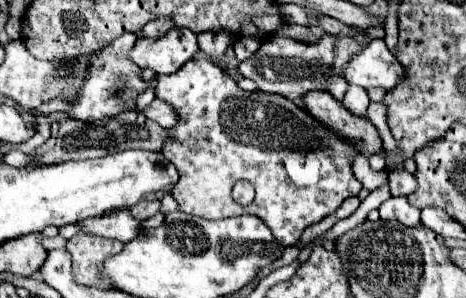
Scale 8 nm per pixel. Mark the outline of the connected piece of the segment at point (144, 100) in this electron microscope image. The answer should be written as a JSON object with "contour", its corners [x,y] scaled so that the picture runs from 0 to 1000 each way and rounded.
{"contour":[[[333,258],[322,275],[318,295],[296,322],[292,342],[292,366],[296,372],[307,369],[313,356],[320,356],[330,336],[330,329],[335,329],[333,322],[335,282],[337,282],[337,258]]]}

